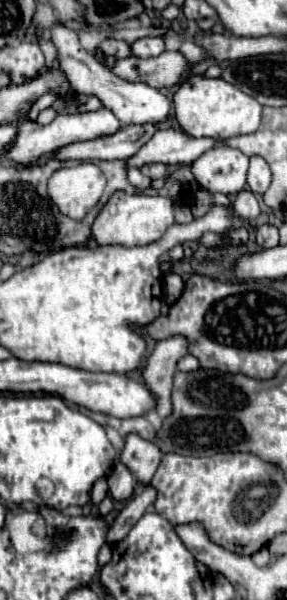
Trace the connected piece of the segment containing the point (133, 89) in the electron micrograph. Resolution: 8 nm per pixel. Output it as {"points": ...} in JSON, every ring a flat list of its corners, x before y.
{"points":[[57,23,51,29,51,41,57,47,57,59,61,69,65,71,71,89,77,95,83,97,99,97,103,107,107,107,123,125,133,125,133,123,163,123,169,115,169,99,155,87,145,85,145,83,131,83,125,81,121,77,117,77,111,69,107,69,105,65,101,65,91,53,87,53,81,45,79,45,79,37,75,31,67,29,65,25]]}

